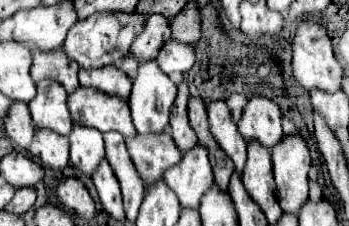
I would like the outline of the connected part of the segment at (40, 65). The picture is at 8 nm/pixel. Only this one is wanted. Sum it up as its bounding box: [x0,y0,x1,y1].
[32,48,78,92]

